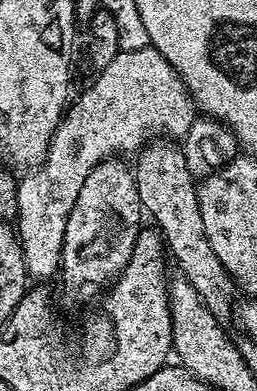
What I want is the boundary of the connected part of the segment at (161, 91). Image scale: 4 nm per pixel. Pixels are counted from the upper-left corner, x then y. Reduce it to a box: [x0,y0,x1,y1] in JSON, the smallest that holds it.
[16,47,198,280]

